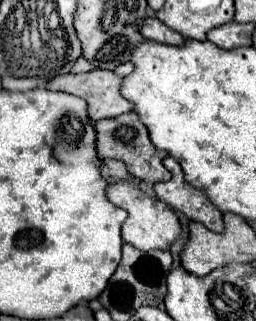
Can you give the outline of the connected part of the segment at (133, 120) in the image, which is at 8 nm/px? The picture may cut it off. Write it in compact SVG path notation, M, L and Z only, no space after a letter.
M127 112L127 114L115 116L115 118L107 118L107 120L99 120L99 122L95 122L95 130L97 130L97 144L95 146L97 146L97 154L101 160L105 160L105 158L121 160L127 166L127 172L131 172L131 176L145 180L149 184L169 180L169 172L163 166L163 158L167 154L153 148L153 144L149 140L149 132L141 124L141 120L135 112Z

